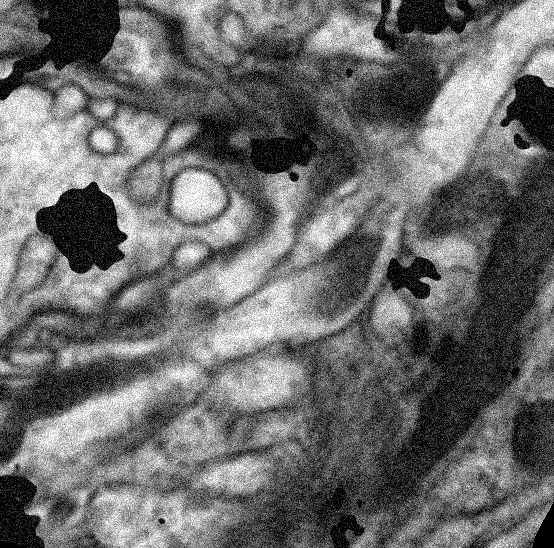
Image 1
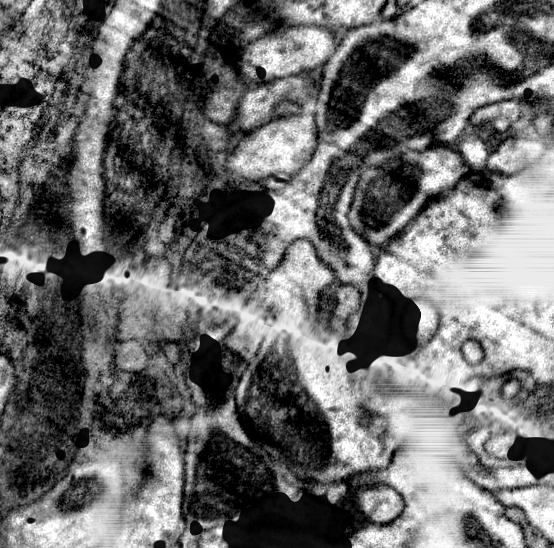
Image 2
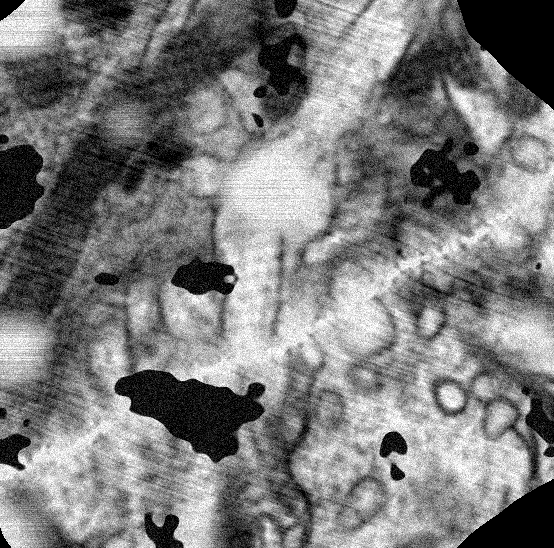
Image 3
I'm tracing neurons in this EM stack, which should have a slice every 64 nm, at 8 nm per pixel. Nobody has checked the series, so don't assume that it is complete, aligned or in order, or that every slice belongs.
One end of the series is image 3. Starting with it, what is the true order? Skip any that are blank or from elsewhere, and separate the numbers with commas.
3, 1, 2

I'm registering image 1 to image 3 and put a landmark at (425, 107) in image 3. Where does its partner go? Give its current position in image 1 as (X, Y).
(379, 89)

